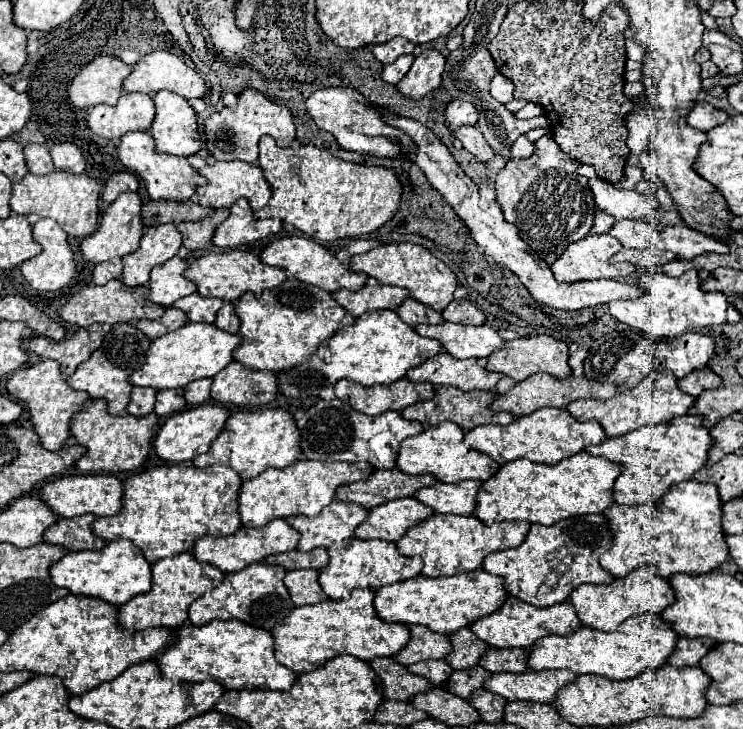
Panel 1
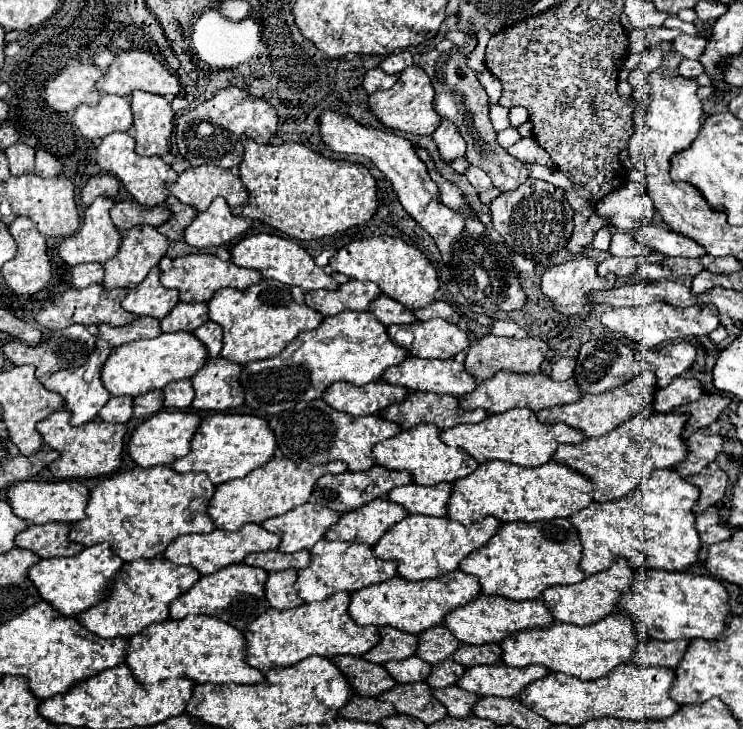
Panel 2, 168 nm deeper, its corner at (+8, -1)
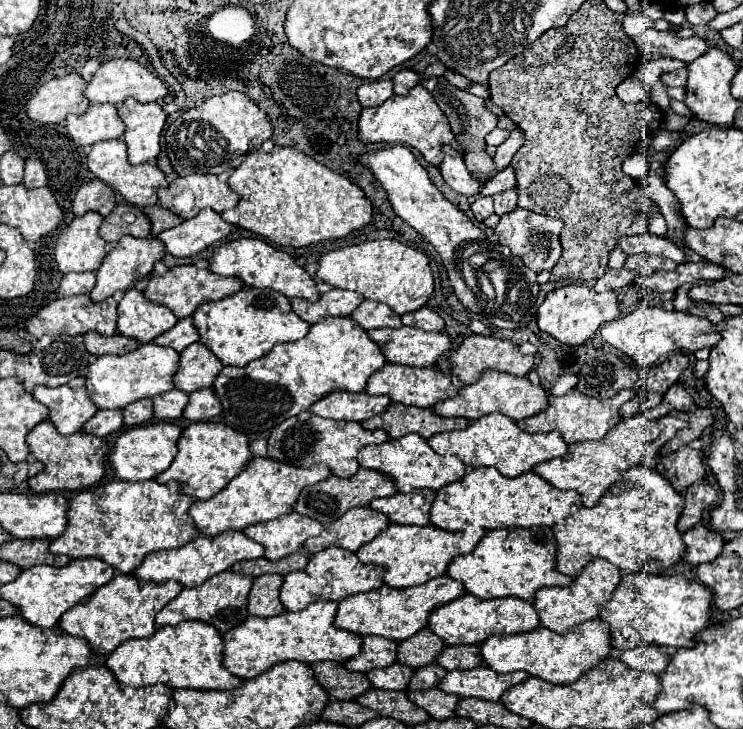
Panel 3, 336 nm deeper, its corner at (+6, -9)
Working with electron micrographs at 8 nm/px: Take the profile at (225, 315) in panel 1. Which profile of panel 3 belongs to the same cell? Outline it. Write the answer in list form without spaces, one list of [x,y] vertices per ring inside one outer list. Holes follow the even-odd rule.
[[[200,342],[190,344],[186,350],[180,352],[178,370],[174,374],[174,388],[186,394],[208,388],[220,368],[222,362],[208,348],[204,348]]]

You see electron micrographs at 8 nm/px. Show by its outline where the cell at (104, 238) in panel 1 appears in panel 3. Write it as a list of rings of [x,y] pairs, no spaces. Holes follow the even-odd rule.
[[[86,212],[74,218],[56,238],[54,258],[62,274],[68,272],[94,272],[106,256],[106,242],[100,238],[98,228],[102,216]]]

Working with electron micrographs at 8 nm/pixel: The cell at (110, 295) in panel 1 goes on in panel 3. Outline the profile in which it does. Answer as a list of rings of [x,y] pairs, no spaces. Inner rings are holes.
[[[66,296],[60,300],[54,300],[50,304],[46,304],[38,314],[34,314],[28,322],[26,322],[26,330],[40,338],[44,334],[48,336],[60,336],[60,334],[86,334],[90,330],[96,330],[104,336],[114,336],[116,334],[116,300],[114,298],[106,298],[104,302],[92,302],[88,296]]]

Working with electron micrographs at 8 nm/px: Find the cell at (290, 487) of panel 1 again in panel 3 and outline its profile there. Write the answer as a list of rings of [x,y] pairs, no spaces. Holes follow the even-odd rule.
[[[252,458],[250,464],[240,474],[236,474],[224,490],[220,490],[210,500],[204,500],[204,502],[196,500],[188,508],[188,514],[192,516],[196,528],[204,536],[218,536],[226,530],[244,530],[250,524],[268,522],[268,520],[284,516],[288,510],[292,510],[304,486],[316,484],[328,476],[330,476],[328,466],[296,468],[296,466],[280,464],[272,458]]]

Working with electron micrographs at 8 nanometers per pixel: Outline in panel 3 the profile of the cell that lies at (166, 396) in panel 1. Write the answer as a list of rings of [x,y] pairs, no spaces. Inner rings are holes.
[[[138,400],[128,404],[124,410],[124,424],[126,426],[140,426],[152,420],[152,400]]]

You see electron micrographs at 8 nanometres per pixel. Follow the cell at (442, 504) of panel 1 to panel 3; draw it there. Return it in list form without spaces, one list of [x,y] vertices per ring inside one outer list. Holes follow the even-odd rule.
[[[416,490],[410,494],[392,494],[388,498],[378,498],[370,504],[372,510],[382,512],[394,524],[430,524],[428,514],[434,502],[434,490]]]

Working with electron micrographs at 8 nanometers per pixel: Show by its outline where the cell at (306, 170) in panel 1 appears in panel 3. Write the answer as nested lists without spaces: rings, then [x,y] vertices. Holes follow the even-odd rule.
[[[274,146],[270,152],[264,150],[250,150],[242,164],[230,174],[228,186],[240,196],[236,208],[222,212],[222,218],[230,224],[246,228],[278,246],[310,246],[322,240],[336,240],[344,238],[356,228],[362,228],[372,218],[372,202],[364,196],[364,192],[354,186],[348,178],[332,172],[330,168],[314,162],[310,156],[296,148],[282,148]]]

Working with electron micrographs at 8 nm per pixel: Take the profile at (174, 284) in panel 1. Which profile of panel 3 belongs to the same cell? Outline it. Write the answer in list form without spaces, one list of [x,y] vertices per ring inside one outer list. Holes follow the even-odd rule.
[[[128,290],[118,304],[118,334],[136,338],[140,344],[152,342],[176,322],[178,318],[168,308],[148,302],[138,290]]]

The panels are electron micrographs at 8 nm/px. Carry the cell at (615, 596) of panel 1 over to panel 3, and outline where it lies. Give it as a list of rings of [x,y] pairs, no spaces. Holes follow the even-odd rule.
[[[592,560],[576,578],[570,586],[552,586],[552,588],[540,588],[534,594],[534,608],[538,612],[540,624],[552,632],[568,632],[574,626],[598,618],[600,606],[604,606],[604,602],[608,602],[608,598],[612,596],[614,588],[620,582],[620,570],[612,564],[608,564],[606,560]]]

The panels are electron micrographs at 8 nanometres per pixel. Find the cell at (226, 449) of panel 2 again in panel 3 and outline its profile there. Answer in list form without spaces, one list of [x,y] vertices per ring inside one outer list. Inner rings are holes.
[[[200,422],[190,424],[182,430],[178,440],[178,454],[168,470],[156,476],[156,482],[166,484],[170,480],[180,484],[180,490],[184,494],[190,494],[198,500],[208,500],[214,494],[218,494],[252,458],[248,450],[248,436],[232,430],[226,424],[216,422]]]

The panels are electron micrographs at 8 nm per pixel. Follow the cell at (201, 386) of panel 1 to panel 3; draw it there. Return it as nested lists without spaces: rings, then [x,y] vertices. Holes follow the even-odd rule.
[[[168,390],[156,398],[152,398],[152,410],[156,420],[174,420],[182,416],[182,410],[188,402],[188,394],[180,390]]]

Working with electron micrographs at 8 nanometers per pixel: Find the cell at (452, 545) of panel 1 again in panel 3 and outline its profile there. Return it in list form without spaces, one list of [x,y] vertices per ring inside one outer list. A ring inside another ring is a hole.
[[[388,524],[384,532],[380,532],[372,542],[364,544],[356,556],[364,564],[378,564],[386,568],[384,584],[392,588],[408,588],[416,584],[424,584],[436,576],[446,574],[450,560],[458,554],[468,554],[484,536],[484,530],[472,532],[448,532],[436,526],[402,526],[402,524]]]

